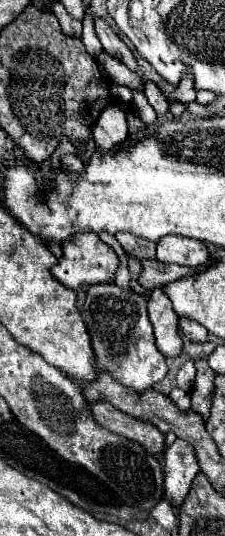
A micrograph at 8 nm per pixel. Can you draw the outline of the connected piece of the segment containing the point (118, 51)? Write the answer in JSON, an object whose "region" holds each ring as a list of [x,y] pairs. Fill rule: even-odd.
{"region":[[[95,17],[95,33],[97,33],[97,37],[99,37],[105,53],[121,59],[131,71],[137,69],[137,61],[135,61],[131,49],[119,39],[119,35],[101,17]]]}

